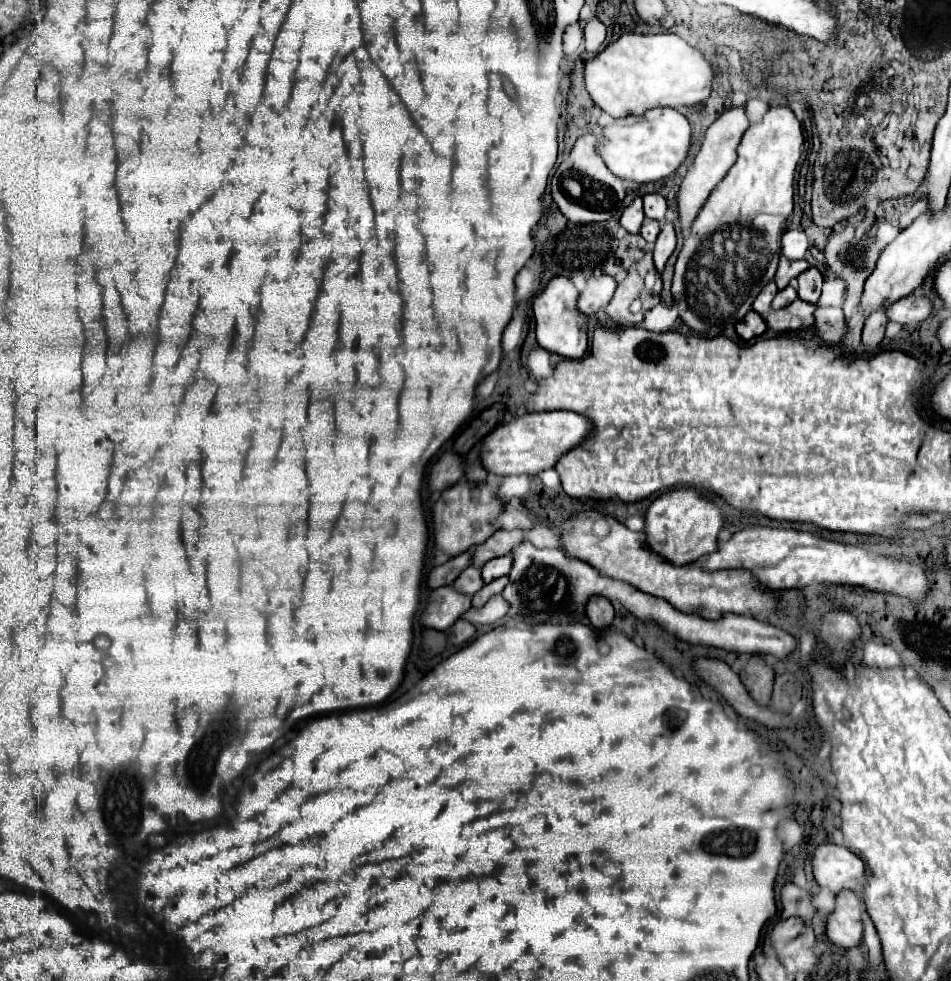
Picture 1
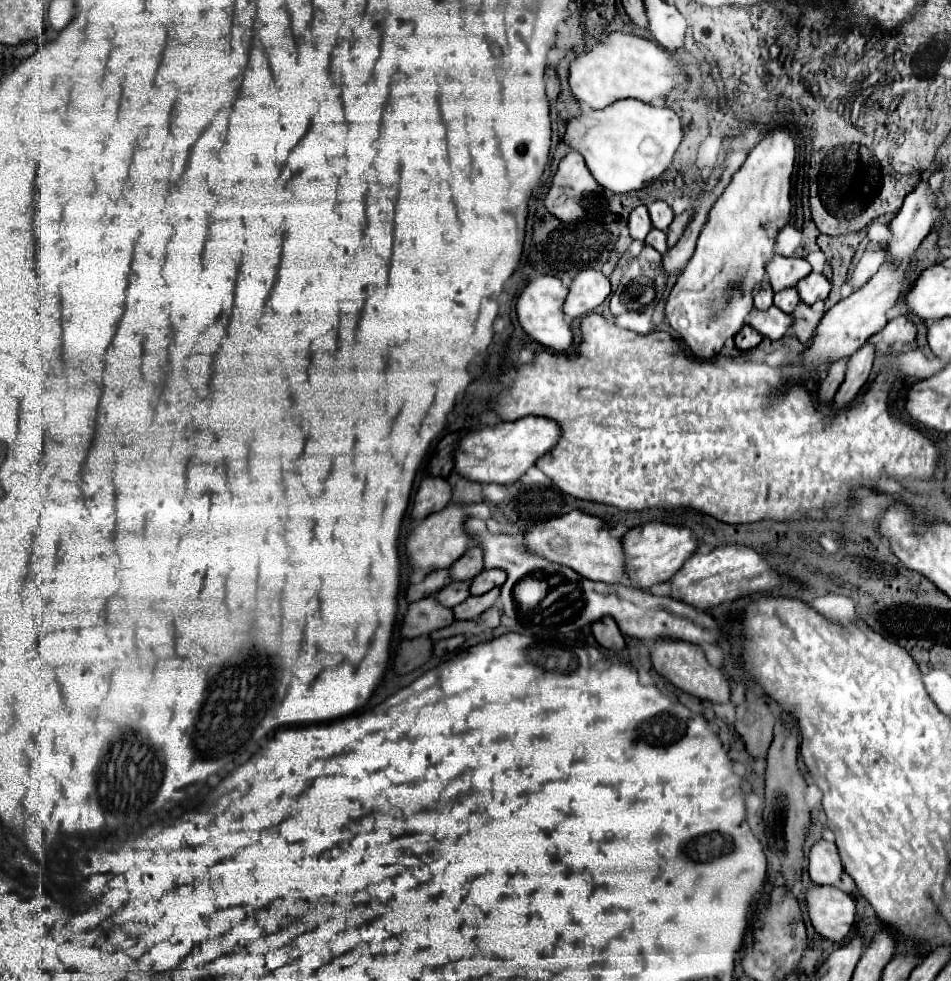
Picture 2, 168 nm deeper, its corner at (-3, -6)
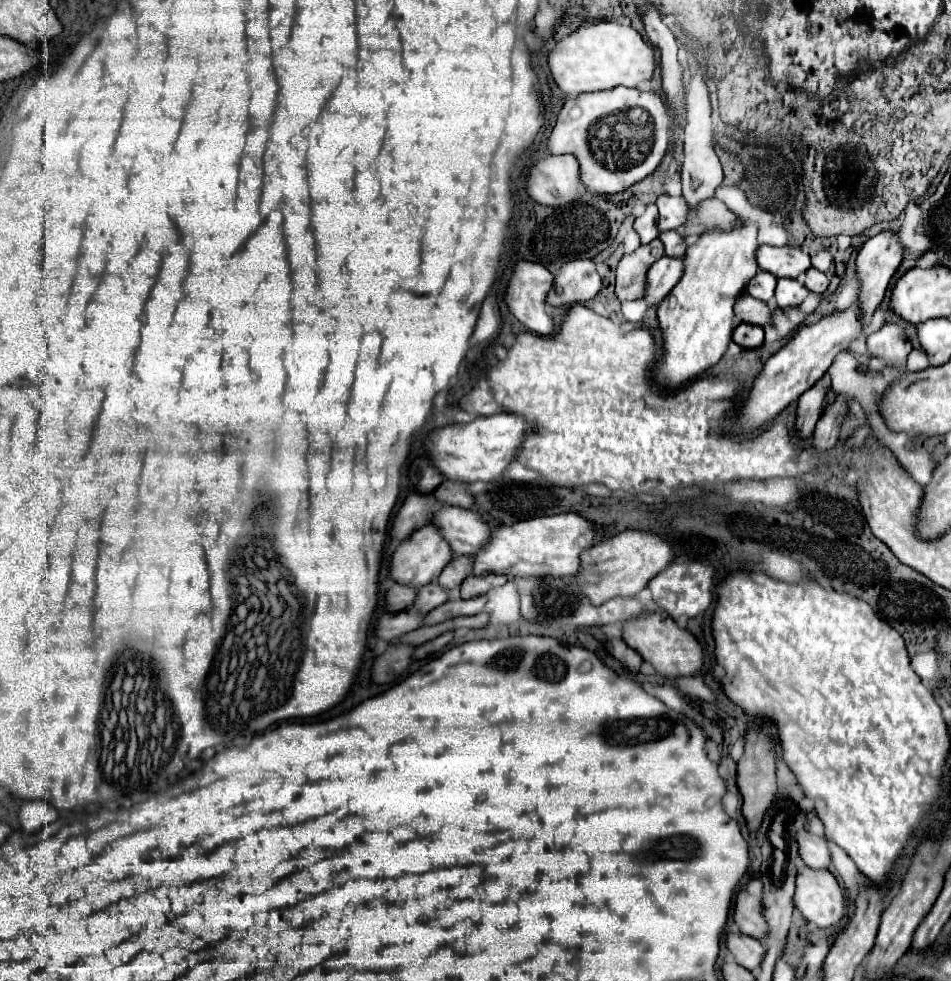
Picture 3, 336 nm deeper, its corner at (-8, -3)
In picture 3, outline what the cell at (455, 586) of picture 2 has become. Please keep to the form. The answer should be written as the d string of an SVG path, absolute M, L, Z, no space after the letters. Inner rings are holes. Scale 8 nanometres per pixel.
M432 582L430 586L422 586L422 588L418 590L418 596L416 596L416 600L414 600L414 608L416 608L418 612L424 612L424 614L426 614L426 612L438 608L440 604L444 604L444 602L448 602L448 600L450 600L450 592L444 590L440 584Z

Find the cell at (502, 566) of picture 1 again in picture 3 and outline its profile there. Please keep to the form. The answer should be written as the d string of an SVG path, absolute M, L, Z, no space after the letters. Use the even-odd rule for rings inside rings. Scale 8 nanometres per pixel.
M486 574L486 576L470 576L470 578L466 578L466 582L462 582L460 596L462 596L462 598L474 598L474 596L486 594L490 588L506 584L506 580L508 580L506 576L498 576L498 574Z

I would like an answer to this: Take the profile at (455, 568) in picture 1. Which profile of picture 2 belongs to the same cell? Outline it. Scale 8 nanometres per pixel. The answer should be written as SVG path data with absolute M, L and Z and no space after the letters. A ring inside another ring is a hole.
M441 569L441 571L437 571L437 573L429 573L423 581L413 583L413 585L407 587L405 599L407 599L407 603L413 603L413 601L419 601L419 599L431 597L431 595L435 595L437 589L441 589L445 583L449 583L449 571L447 571L447 569Z

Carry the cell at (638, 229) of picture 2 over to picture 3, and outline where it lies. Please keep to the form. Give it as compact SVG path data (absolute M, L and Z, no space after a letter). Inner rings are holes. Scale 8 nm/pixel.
M648 204L646 210L634 220L634 230L640 234L642 244L652 242L660 234L658 226L656 226L656 220L658 220L658 208L656 208L656 204Z

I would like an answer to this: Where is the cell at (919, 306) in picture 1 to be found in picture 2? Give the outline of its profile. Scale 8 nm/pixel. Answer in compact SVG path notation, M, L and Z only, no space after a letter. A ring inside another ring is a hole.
M895 317L891 319L879 333L875 333L873 337L869 337L871 345L909 345L915 341L917 329L915 325L905 319L905 317Z

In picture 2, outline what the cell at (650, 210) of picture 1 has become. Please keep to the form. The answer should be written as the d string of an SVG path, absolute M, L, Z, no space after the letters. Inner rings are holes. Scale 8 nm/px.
M653 201L649 207L649 213L651 213L651 221L653 221L653 227L655 229L661 229L661 231L667 231L667 227L671 225L673 221L673 209L665 203L665 201Z

